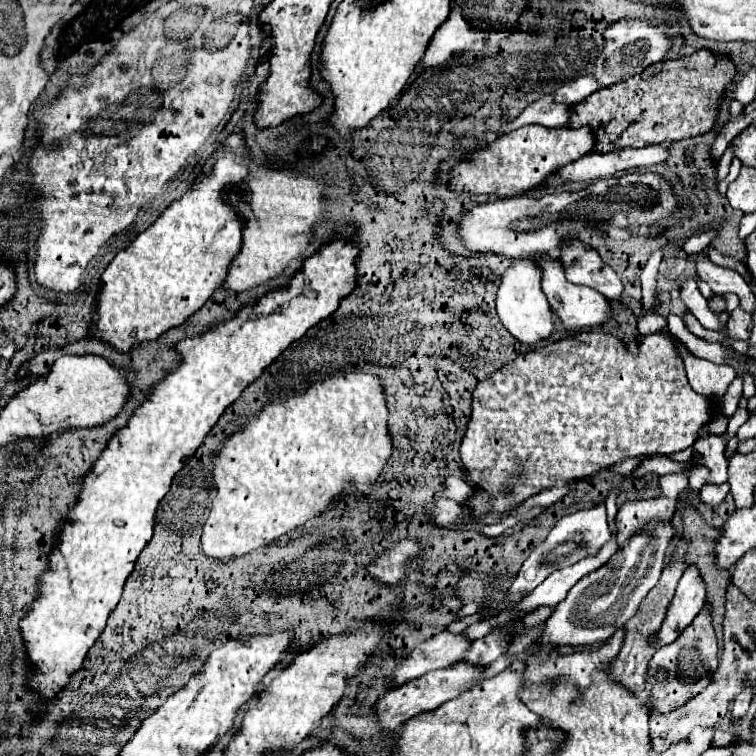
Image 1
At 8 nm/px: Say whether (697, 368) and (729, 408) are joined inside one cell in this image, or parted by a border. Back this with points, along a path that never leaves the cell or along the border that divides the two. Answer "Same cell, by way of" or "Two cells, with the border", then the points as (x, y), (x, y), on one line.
Two cells, with the border (725, 416), (723, 414), (723, 397), (725, 396), (725, 393), (727, 392), (729, 385), (732, 383), (736, 375), (738, 374)

